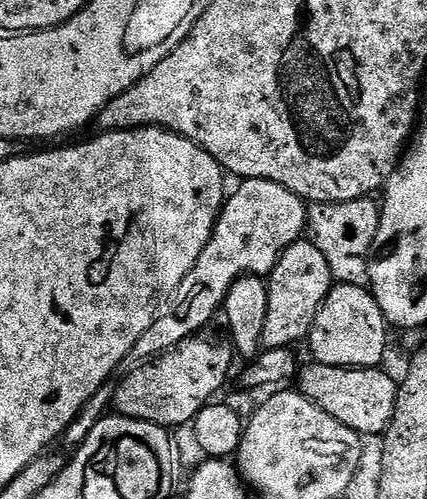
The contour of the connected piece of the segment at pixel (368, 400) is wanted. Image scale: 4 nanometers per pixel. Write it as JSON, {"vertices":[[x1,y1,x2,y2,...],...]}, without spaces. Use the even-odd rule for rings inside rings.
{"vertices":[[309,362,306,368,304,365,300,369,295,384,301,395,319,406,319,410,331,414,331,418,343,422,343,426,362,437,377,438,384,433,390,422,395,408,398,381,392,380,381,368,340,368]]}

